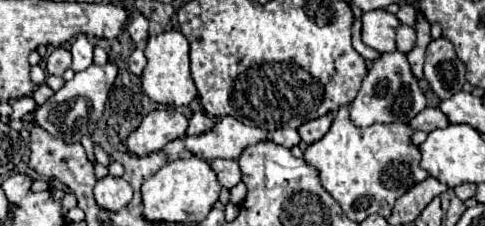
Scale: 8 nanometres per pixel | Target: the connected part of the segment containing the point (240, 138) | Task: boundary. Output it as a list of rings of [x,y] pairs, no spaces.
[[[231,116],[219,118],[211,130],[199,136],[185,136],[185,148],[205,160],[215,158],[239,158],[243,148],[267,140],[265,132],[247,126]]]

